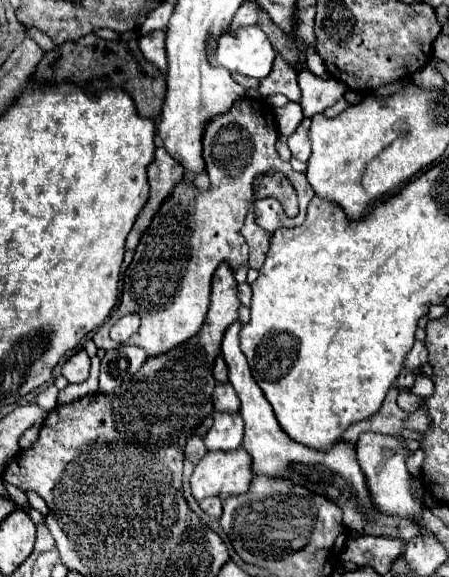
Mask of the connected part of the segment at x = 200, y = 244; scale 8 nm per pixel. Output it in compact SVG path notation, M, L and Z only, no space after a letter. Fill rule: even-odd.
M249 97L237 99L233 109L213 117L205 125L203 159L211 189L199 193L195 185L181 179L169 197L161 203L157 215L135 249L131 265L123 275L123 291L117 309L93 335L93 341L99 349L117 347L117 343L109 337L109 329L117 319L121 319L121 315L127 313L137 313L141 317L141 327L129 339L129 345L141 347L147 357L165 355L187 343L203 327L209 309L211 277L217 265L227 261L233 269L237 269L243 261L247 261L249 247L241 235L247 213L253 211L257 225L265 231L277 231L279 227L291 229L305 221L307 205L315 193L309 187L305 173L293 171L293 167L279 157L275 141L277 125L271 109ZM269 169L283 171L295 187L299 197L297 217L287 217L277 199L253 197L253 179Z

